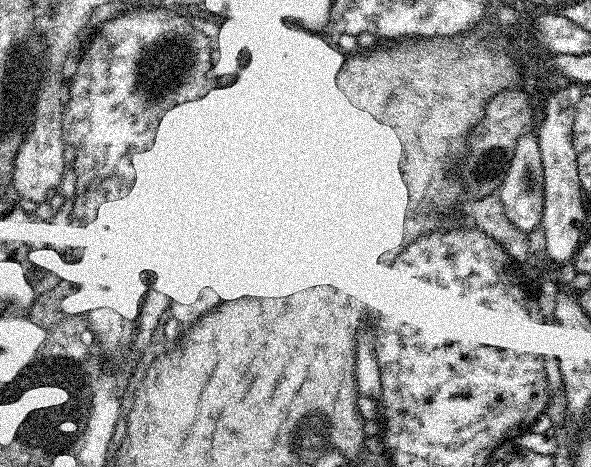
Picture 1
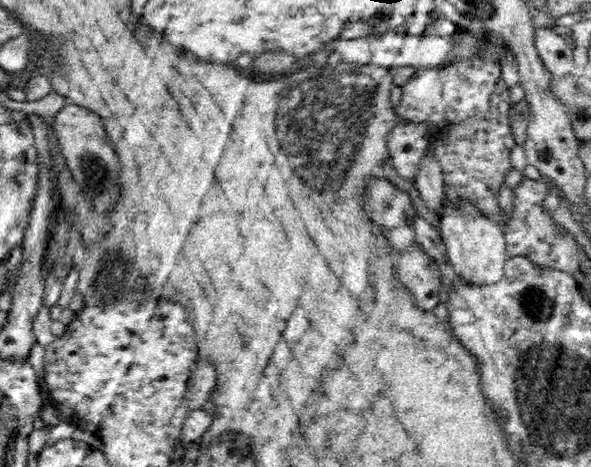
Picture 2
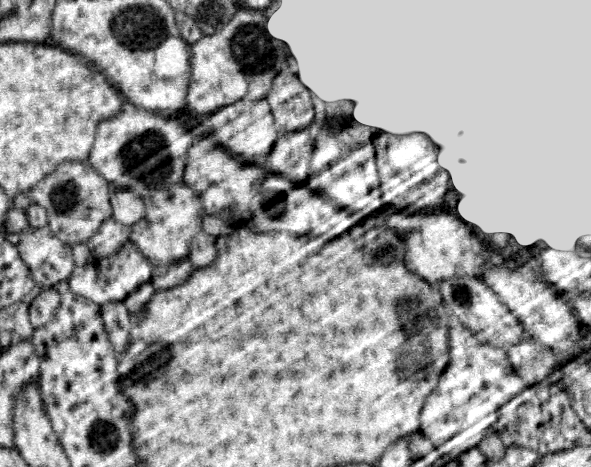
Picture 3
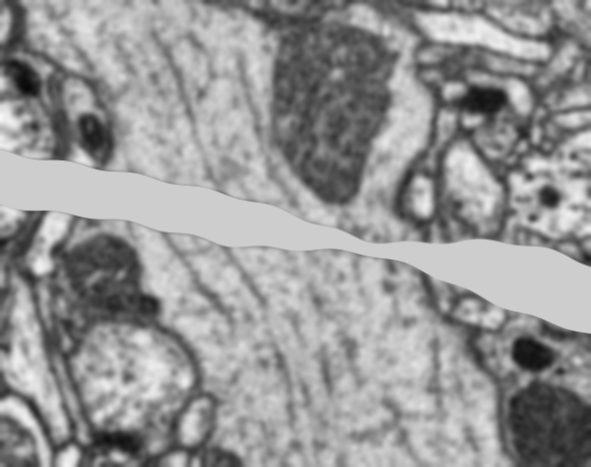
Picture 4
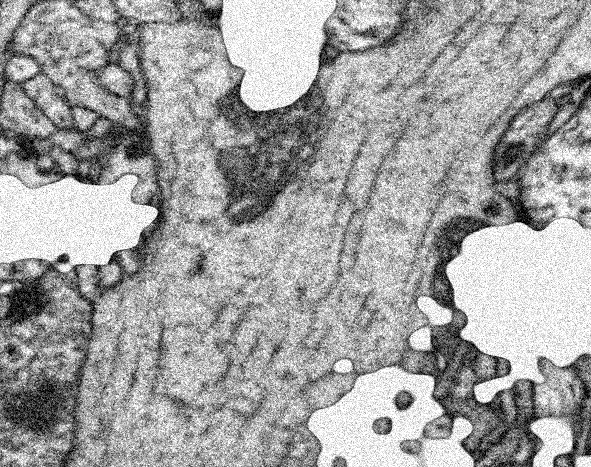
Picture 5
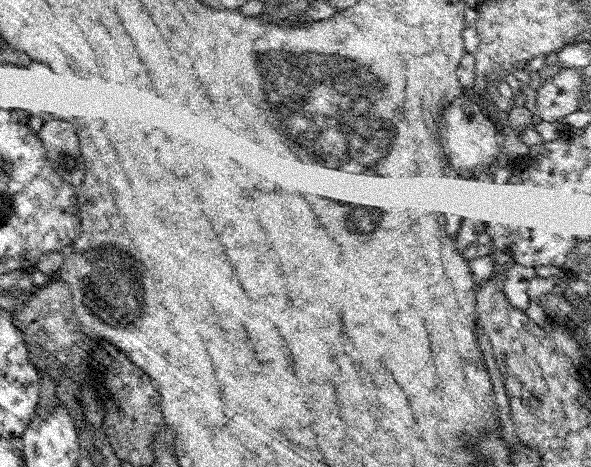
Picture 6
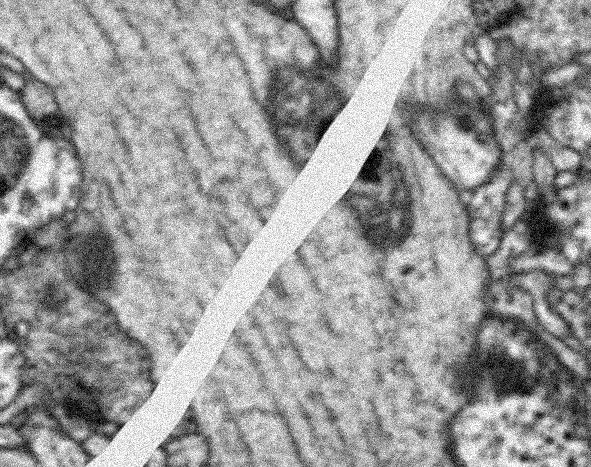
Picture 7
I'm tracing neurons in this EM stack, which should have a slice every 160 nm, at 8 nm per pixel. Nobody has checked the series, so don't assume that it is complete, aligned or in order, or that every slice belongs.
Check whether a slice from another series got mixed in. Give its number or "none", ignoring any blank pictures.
3

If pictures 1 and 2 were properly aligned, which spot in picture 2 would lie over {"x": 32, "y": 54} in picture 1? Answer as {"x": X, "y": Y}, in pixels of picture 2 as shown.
{"x": 558, "y": 75}

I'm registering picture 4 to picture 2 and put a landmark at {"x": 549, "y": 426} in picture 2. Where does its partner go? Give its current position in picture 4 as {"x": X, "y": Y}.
{"x": 536, "y": 451}

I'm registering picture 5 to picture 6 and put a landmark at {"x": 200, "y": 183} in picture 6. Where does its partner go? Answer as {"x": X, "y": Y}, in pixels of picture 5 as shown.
{"x": 380, "y": 168}

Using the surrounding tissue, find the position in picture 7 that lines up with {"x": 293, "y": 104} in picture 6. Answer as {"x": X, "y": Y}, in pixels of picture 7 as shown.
{"x": 277, "y": 105}

